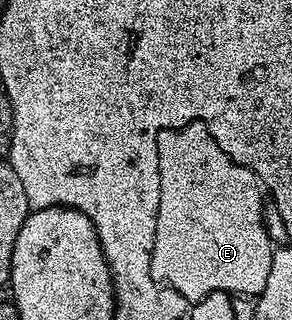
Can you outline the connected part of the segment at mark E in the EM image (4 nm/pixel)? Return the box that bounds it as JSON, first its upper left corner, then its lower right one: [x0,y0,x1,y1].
[150,124,274,296]

